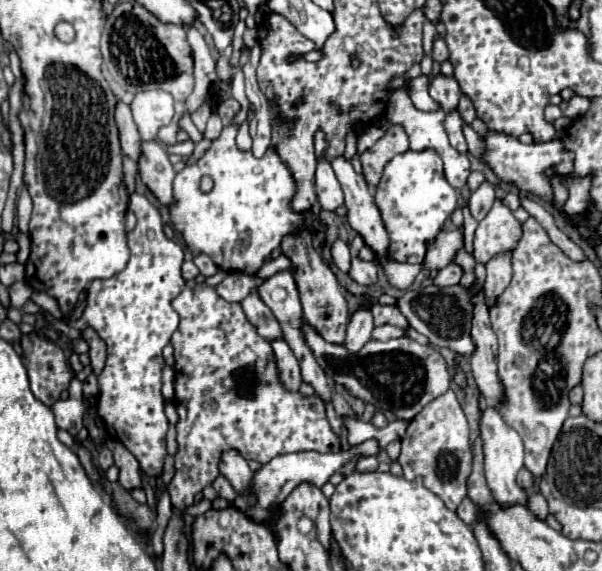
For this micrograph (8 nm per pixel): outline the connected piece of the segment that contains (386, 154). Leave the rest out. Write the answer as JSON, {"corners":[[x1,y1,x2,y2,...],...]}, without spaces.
{"corners":[[388,125,386,133,382,139,378,139,368,151,362,153,360,161,362,161,362,171,364,171,364,179,368,181,368,185,376,187,376,183,380,181,382,169,384,165,398,153,408,151,408,135,404,131,402,125]]}

